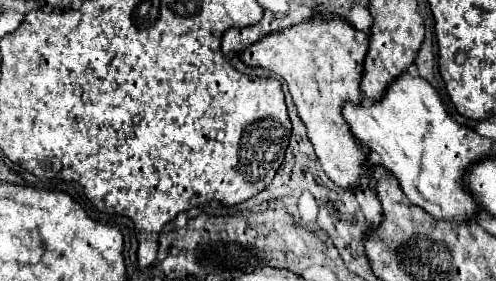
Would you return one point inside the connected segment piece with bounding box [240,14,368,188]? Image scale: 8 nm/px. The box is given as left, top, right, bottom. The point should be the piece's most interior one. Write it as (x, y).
(321, 59)

